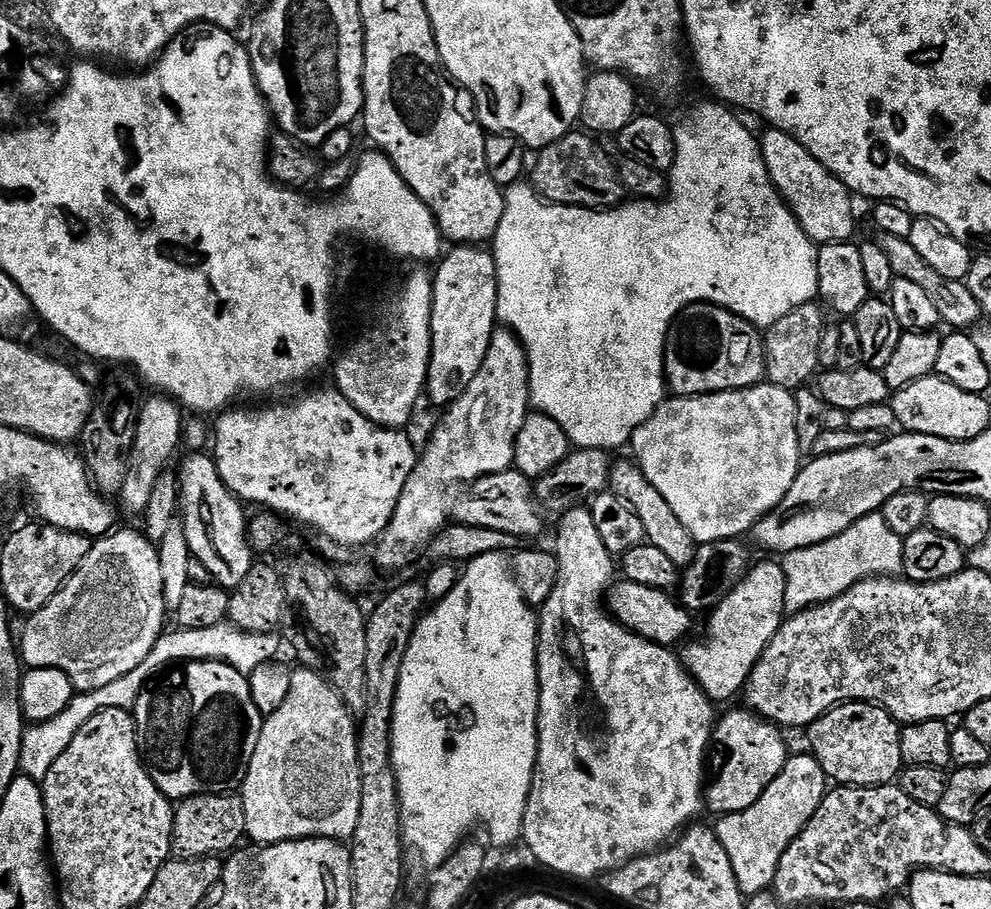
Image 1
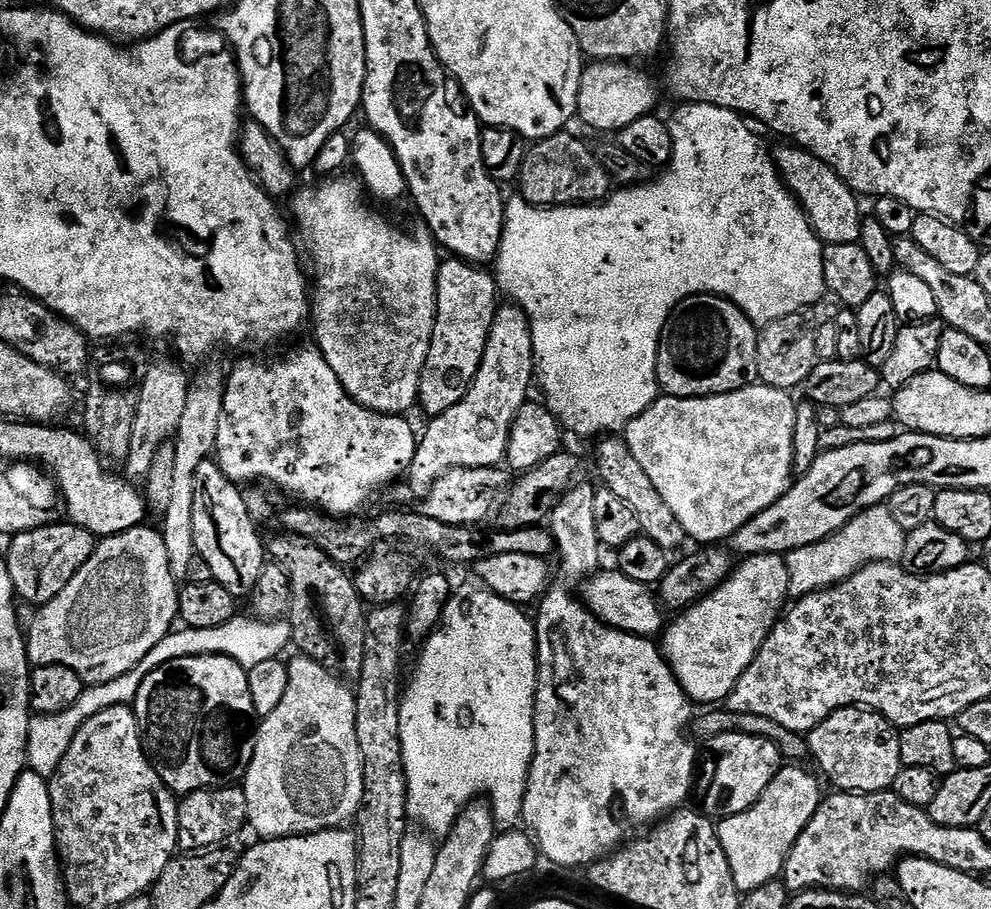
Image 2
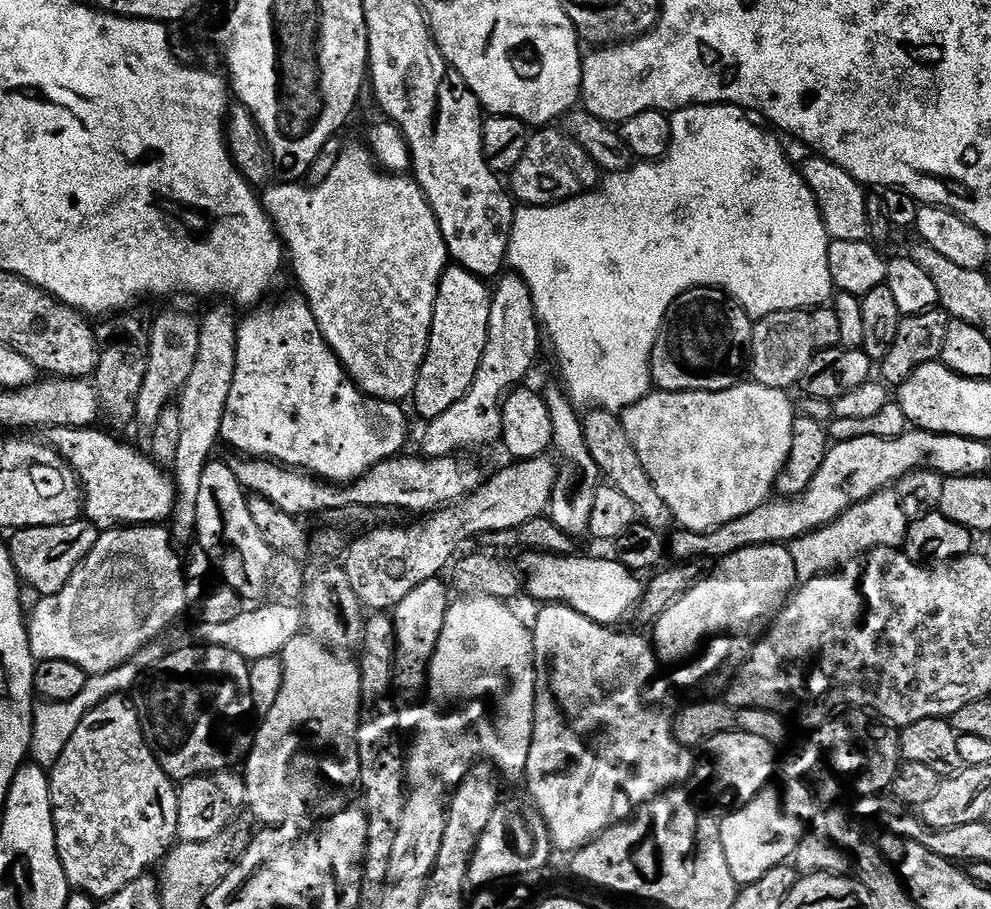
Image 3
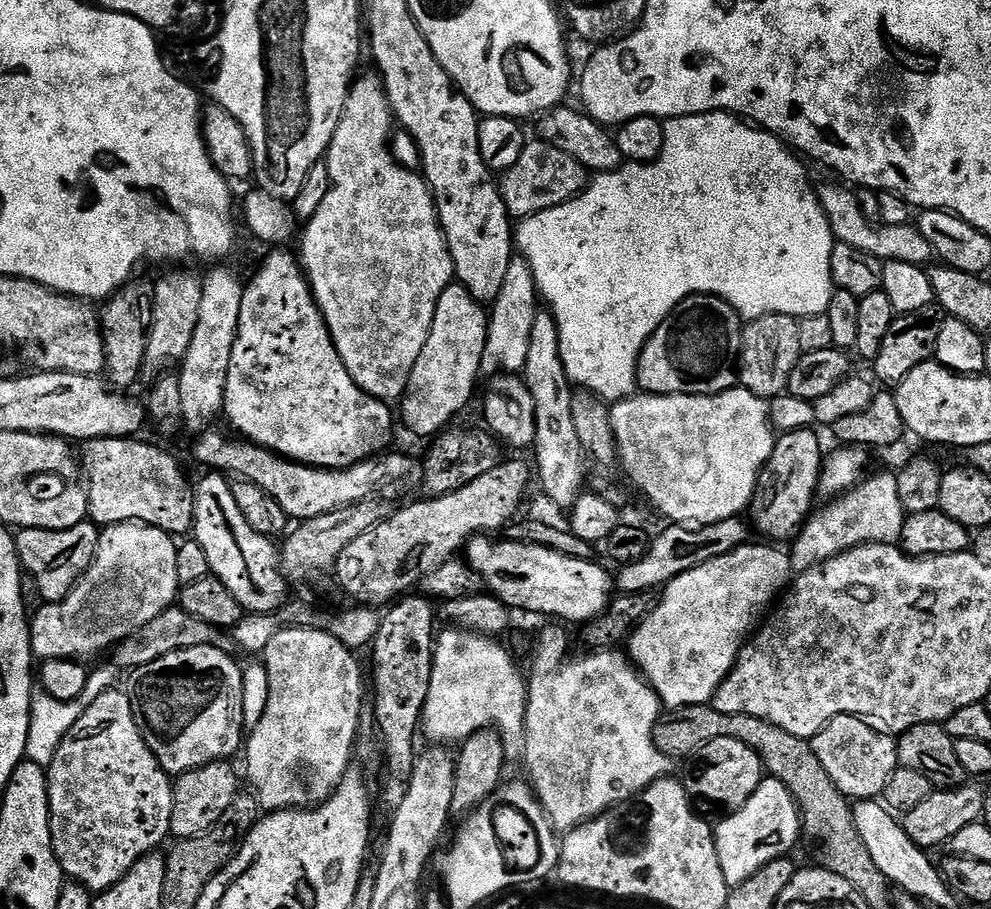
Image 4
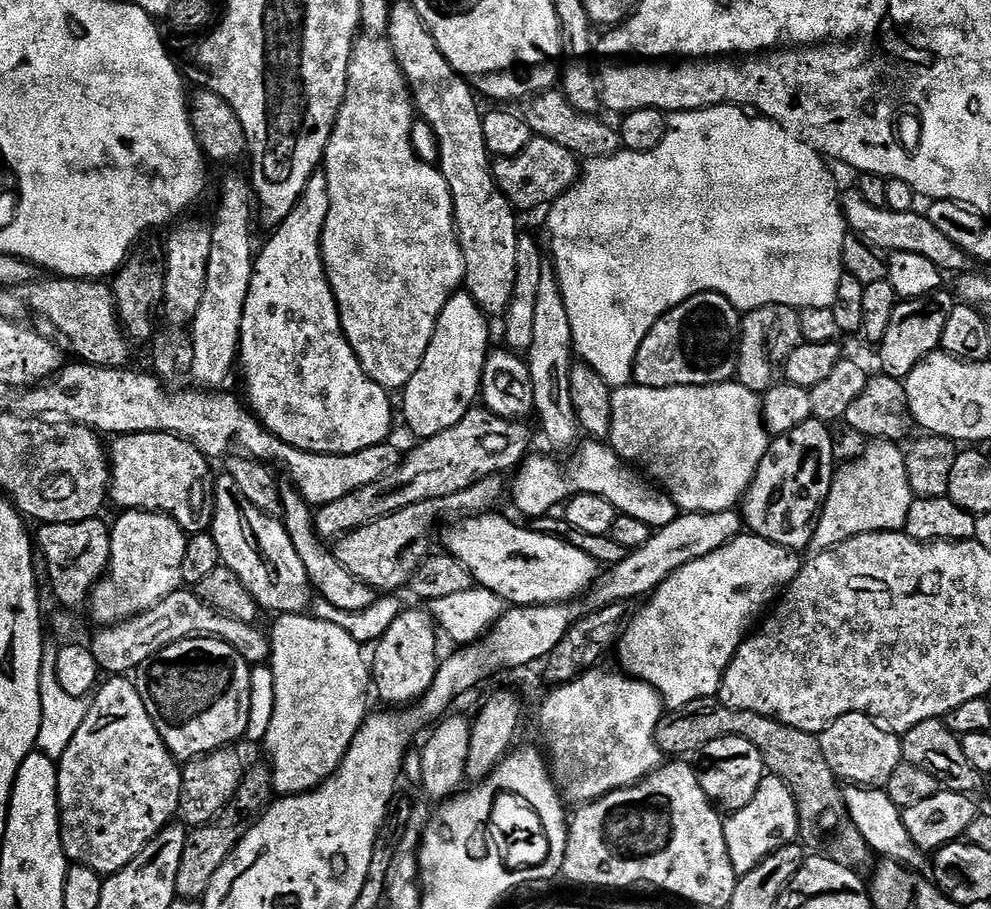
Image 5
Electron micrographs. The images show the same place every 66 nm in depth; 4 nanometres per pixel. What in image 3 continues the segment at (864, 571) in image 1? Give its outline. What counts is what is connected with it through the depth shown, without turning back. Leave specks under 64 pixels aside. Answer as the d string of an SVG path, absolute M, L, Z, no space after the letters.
M896 491L875 492L870 499L847 508L837 520L830 522L825 528L808 532L791 541L797 581L803 582L813 580L816 576L829 575L843 568L845 564L859 561L865 552L873 552L875 548L899 549L908 533L909 523L906 514L902 514Z

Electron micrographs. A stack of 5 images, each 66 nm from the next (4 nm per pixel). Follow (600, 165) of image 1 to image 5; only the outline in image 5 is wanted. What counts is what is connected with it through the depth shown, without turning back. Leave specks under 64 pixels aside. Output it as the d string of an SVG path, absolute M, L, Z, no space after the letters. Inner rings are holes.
M541 136L532 141L517 156L501 156L492 164L492 177L513 209L540 208L551 205L566 190L580 179L581 161L570 150L558 146ZM544 204L544 205L543 205Z

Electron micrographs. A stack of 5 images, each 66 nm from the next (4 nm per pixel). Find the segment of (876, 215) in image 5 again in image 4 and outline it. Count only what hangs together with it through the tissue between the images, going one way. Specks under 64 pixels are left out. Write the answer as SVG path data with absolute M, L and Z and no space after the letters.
M826 184L823 187L820 186L818 190L820 204L831 224L832 235L839 243L862 249L864 253L870 253L871 256L878 257L882 262L896 260L921 266L927 265L926 262L932 258L934 251L915 223L898 225L872 223L866 218L860 206L857 191L849 185L840 184Z

